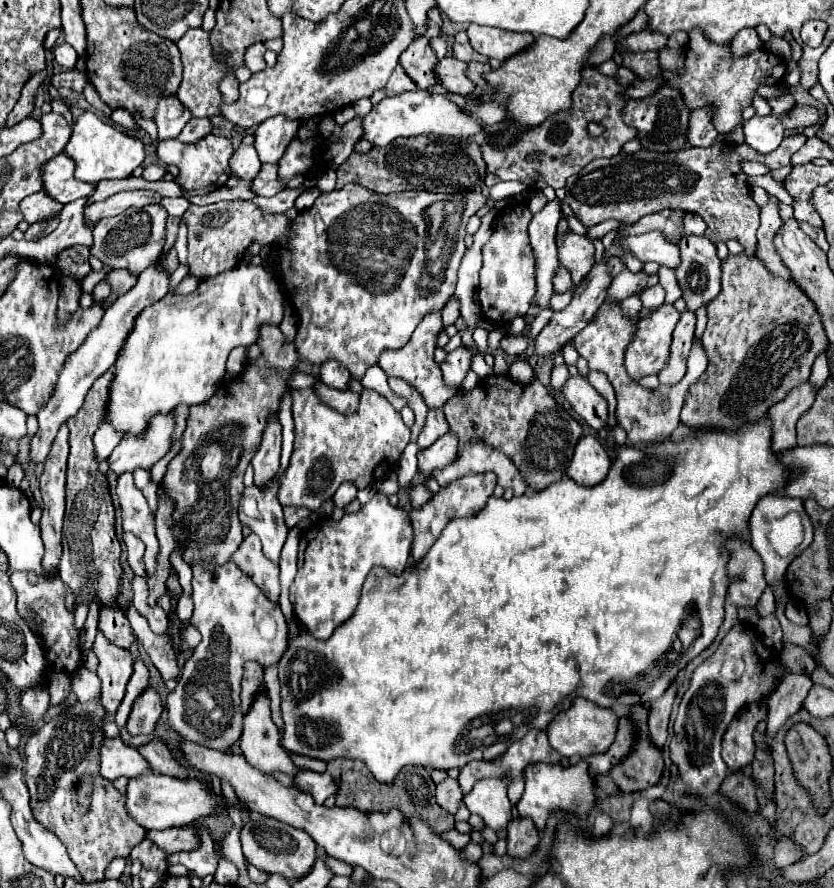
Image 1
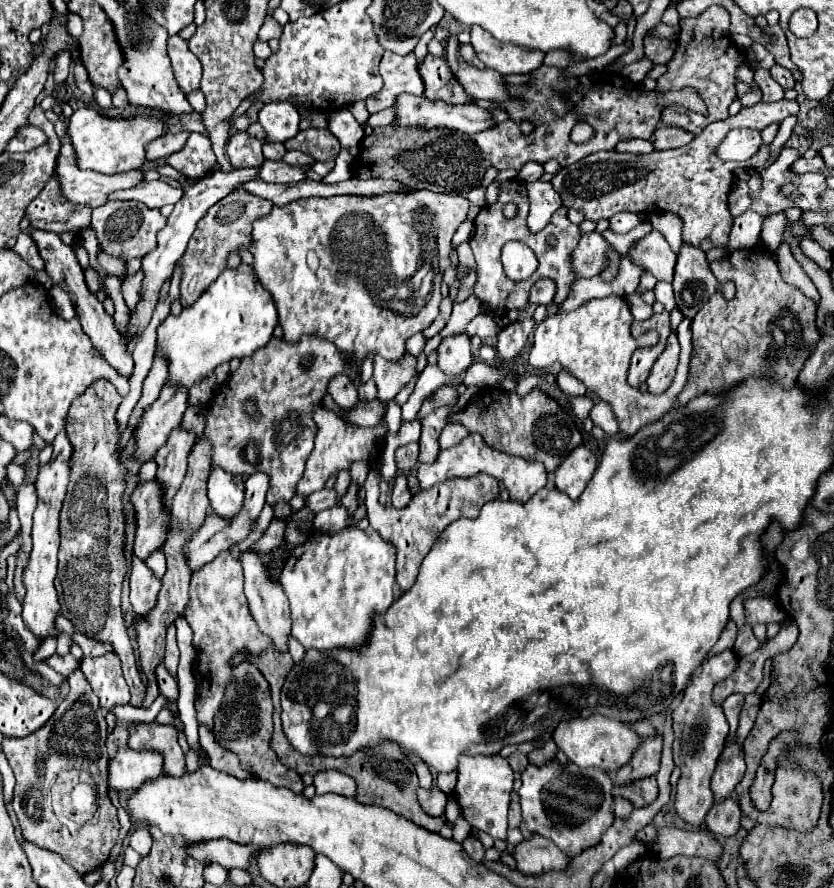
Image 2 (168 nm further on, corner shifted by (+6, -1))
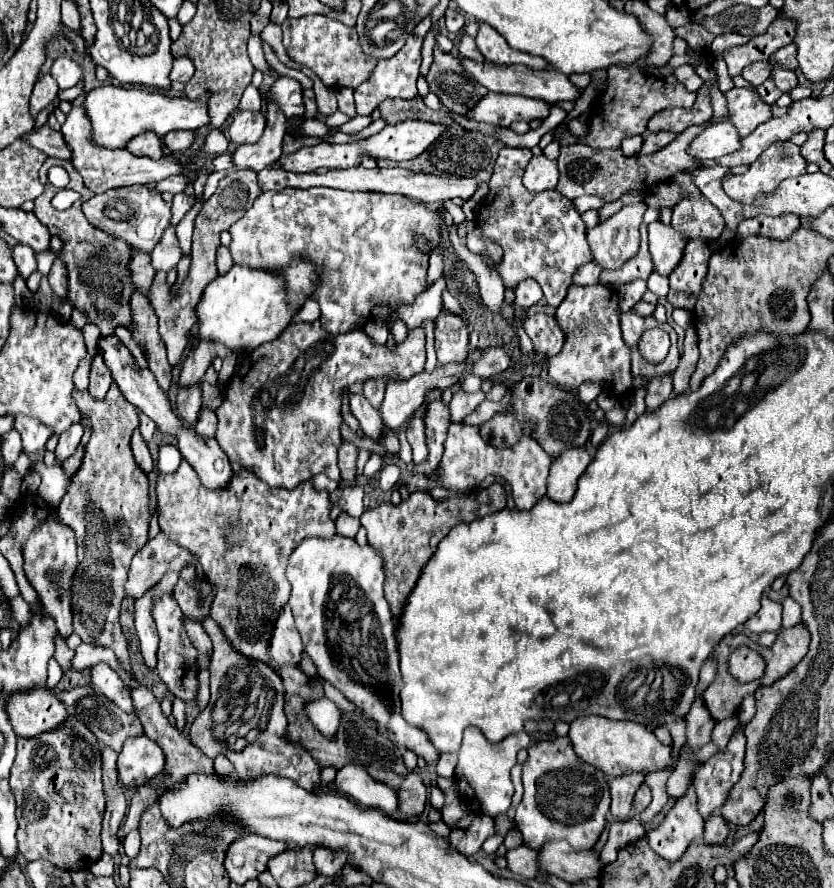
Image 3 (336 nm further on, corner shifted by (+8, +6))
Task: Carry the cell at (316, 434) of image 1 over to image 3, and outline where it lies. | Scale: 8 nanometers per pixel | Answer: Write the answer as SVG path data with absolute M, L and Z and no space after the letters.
M314 474L314 476L312 476L312 486L314 486L316 490L332 492L332 490L336 490L340 484L334 482L334 480L330 480L326 474Z

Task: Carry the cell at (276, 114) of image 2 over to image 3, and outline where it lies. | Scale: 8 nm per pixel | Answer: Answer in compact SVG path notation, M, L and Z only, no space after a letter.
M280 76L272 84L270 92L264 98L264 104L270 104L270 102L274 102L288 120L294 118L294 116L302 116L304 114L302 86L296 80L292 80L292 78Z

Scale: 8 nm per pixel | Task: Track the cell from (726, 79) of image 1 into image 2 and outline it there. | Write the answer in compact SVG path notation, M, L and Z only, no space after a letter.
M710 5L702 15L680 21L682 33L678 39L678 51L676 51L672 63L668 65L668 73L658 79L658 89L672 91L672 89L682 89L682 87L694 87L706 103L706 113L698 115L684 107L672 105L662 111L664 125L680 127L692 135L698 135L706 125L728 117L728 105L736 99L734 73L736 73L736 65L742 57L740 51L736 49L736 45L730 41L728 27L730 27L730 13L720 5Z

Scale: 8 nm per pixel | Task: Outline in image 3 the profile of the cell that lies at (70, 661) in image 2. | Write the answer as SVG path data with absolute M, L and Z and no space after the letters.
M80 644L78 648L76 648L76 656L72 658L72 670L86 670L86 668L90 668L92 664L98 664L98 662L106 662L106 664L110 664L118 674L120 674L120 678L128 684L128 688L132 688L132 676L130 674L126 674L122 668L120 668L120 664L118 664L118 660L116 660L116 656L114 656L114 652L110 652L108 648L96 648L96 646L92 646L92 644Z

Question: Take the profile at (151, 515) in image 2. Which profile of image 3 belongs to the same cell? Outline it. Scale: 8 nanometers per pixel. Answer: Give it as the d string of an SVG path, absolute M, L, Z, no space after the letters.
M182 460L176 472L158 474L156 478L156 516L160 532L168 540L178 542L204 560L204 572L218 590L210 606L210 616L220 624L230 644L252 660L268 662L270 656L266 654L266 640L270 640L270 624L274 624L274 612L278 612L278 608L282 608L290 596L290 582L286 580L288 556L294 552L294 546L308 536L332 538L336 534L334 520L328 518L328 492L314 490L310 482L302 482L292 490L270 488L264 480L258 480L246 470L232 476L232 482L226 490L210 492L200 484L194 468Z

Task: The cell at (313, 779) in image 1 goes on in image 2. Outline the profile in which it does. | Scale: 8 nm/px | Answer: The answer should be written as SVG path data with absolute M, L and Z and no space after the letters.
M320 771L314 775L314 787L318 795L336 793L344 797L356 795L356 781L342 771Z

